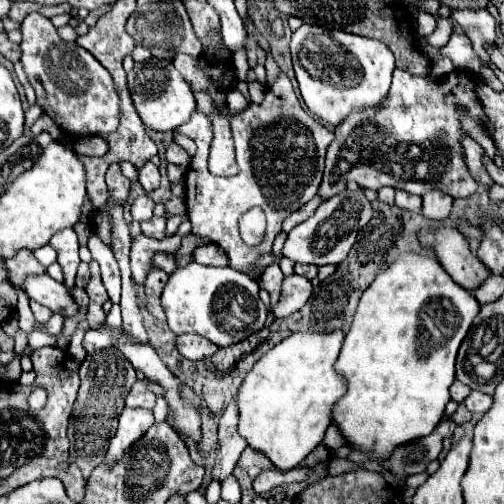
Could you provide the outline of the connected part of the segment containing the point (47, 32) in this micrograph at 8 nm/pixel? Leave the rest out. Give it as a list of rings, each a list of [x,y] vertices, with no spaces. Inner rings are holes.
[[[28,14],[20,24],[22,30],[22,58],[20,64],[36,92],[38,106],[50,116],[56,126],[72,138],[92,138],[112,134],[118,128],[120,106],[108,70],[82,46],[66,44],[54,24],[42,14]]]

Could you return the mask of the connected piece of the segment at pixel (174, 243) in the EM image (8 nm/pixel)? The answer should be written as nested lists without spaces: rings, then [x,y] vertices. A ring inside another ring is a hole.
[[[184,220],[178,228],[178,232],[170,238],[164,240],[156,240],[156,238],[148,238],[144,234],[138,234],[136,238],[132,238],[132,248],[130,248],[130,266],[132,266],[132,276],[138,284],[144,284],[146,276],[150,269],[152,254],[162,250],[162,252],[170,252],[176,250],[180,246],[180,240],[184,234],[188,234],[192,230],[190,222]]]

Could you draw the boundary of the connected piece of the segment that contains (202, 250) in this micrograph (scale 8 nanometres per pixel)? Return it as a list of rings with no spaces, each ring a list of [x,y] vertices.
[[[216,244],[196,248],[193,251],[192,258],[198,264],[204,264],[204,266],[226,266],[228,264],[226,252],[222,248],[218,248]]]

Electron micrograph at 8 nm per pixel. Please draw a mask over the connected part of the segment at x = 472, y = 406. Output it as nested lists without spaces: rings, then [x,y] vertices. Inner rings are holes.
[[[470,392],[468,398],[464,400],[464,406],[472,412],[472,414],[484,414],[490,410],[492,406],[492,396],[484,394],[484,392]]]

